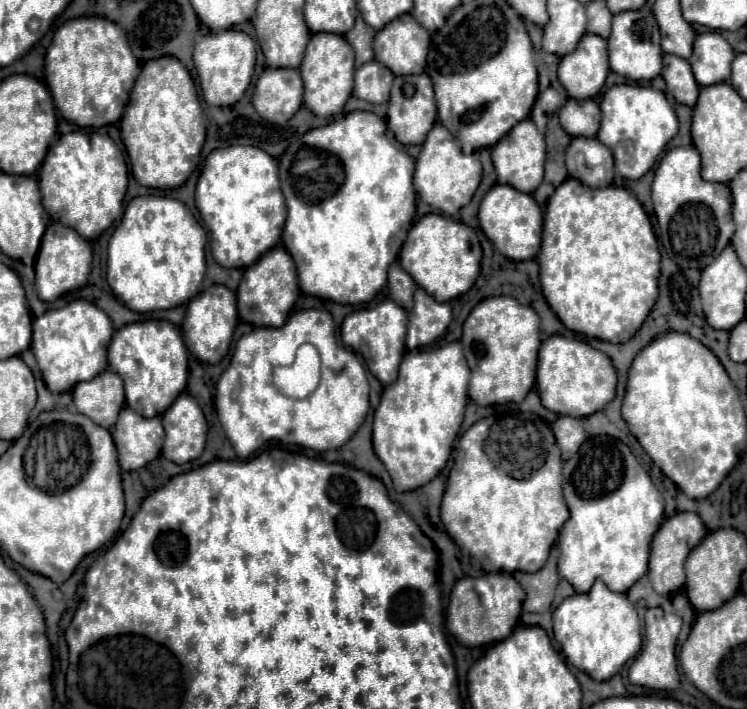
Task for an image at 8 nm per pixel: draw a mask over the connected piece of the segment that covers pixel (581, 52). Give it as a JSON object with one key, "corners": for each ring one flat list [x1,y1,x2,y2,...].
{"corners":[[585,35,577,49,559,63,559,81,569,97,593,99,609,75,607,41,603,37]]}

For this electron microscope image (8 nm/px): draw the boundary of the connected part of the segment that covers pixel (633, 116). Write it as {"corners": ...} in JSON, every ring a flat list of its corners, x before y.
{"corners":[[615,85,611,87,603,99,601,99,601,129,597,133,597,139,607,145,615,157,615,169,625,179,639,179,643,177,657,161,657,157,663,153,665,145,677,135,677,115,669,101,665,99,663,91,653,87,637,87,637,85]]}

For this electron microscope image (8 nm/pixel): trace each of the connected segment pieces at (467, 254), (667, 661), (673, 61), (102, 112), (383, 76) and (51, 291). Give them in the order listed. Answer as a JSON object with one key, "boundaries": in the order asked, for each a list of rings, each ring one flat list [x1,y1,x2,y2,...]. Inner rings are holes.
{"boundaries":[[[429,213,421,217,407,235,407,241,403,243,399,255,399,263,407,273,411,273,421,289,431,293,435,301,445,303,467,293,475,283,481,263,481,245,475,231,465,223,445,215]],[[647,609,645,613,645,641,641,653,635,657,633,665,629,667,629,681,633,685,659,689,659,691,671,691,679,685,679,673,677,673,677,659,675,659,675,647,677,637,681,631,681,619,677,615,667,615,663,609]],[[663,55,663,79,667,83,667,91,687,107,693,107,699,97,699,85,691,73,691,65,687,59,675,55]],[[79,17,61,25,45,57,45,77,53,93,53,103,63,119,79,127,103,127,117,123,137,75,139,63,123,41,121,29,115,23,97,17],[123,49,127,51,125,57,121,55]],[[369,61,355,71,353,95,369,103,387,103,391,83,393,73,385,65,379,65,379,61]],[[51,223,47,227,47,233,43,235,41,249,39,249,37,263,35,263,37,295,49,303,49,301,57,301,63,293,83,287,89,279,91,259,93,259,93,255,91,255,89,243,79,233,75,233,75,229,65,227,61,223]]]}

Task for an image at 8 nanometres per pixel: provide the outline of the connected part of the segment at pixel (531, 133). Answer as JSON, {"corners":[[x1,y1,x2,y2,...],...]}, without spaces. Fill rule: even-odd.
{"corners":[[523,119,507,137,503,137,495,147,493,147,493,165,497,171,497,183,511,185,523,193,533,193,539,183,543,181,543,165,545,165,545,137,543,133,537,131,531,119]]}

